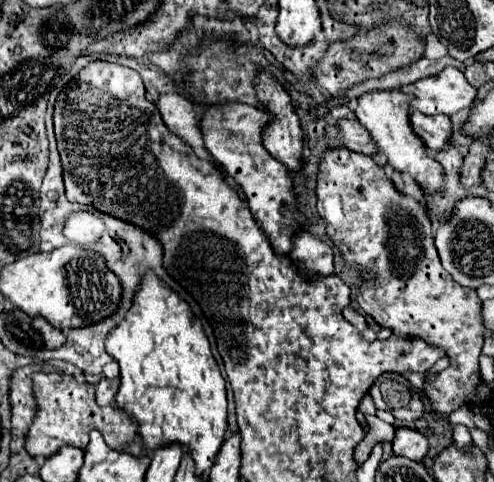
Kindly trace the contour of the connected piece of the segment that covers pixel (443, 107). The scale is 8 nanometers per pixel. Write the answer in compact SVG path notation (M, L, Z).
M448 67L442 73L412 85L402 85L400 91L412 95L410 105L424 115L454 115L460 109L470 109L476 99L476 89L456 67Z

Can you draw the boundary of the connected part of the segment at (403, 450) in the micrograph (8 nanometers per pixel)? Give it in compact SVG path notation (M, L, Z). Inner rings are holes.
M396 429L394 453L400 457L408 457L412 461L422 461L428 453L428 439L420 431Z

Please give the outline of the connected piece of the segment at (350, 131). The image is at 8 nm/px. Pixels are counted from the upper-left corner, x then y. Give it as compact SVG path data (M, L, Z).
M340 119L336 125L338 125L338 129L344 137L344 145L348 145L348 149L360 151L366 155L376 153L376 143L372 141L370 133L364 127L360 127L354 119Z

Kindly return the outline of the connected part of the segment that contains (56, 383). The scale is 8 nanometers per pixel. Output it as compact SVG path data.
M34 373L32 375L34 397L36 397L36 417L26 433L26 451L36 457L54 455L64 445L74 445L84 449L88 443L88 433L98 429L104 435L104 441L112 449L120 449L122 445L134 441L136 429L130 423L130 417L116 409L114 405L98 407L94 397L94 385L78 383L68 373Z

